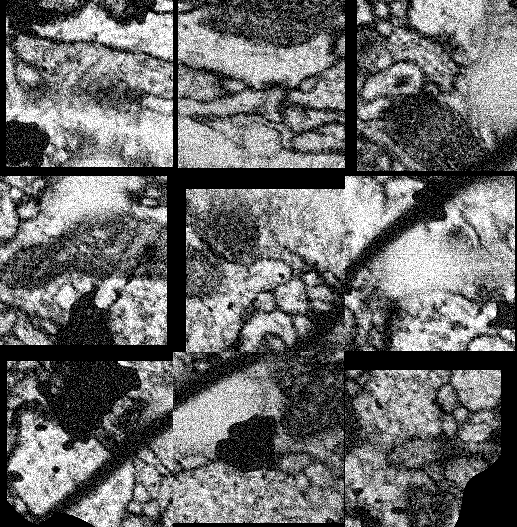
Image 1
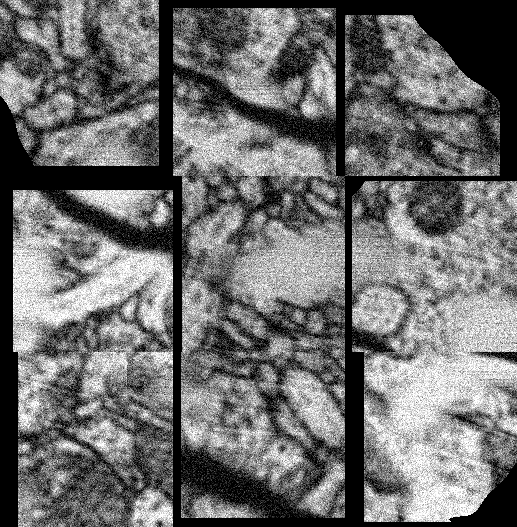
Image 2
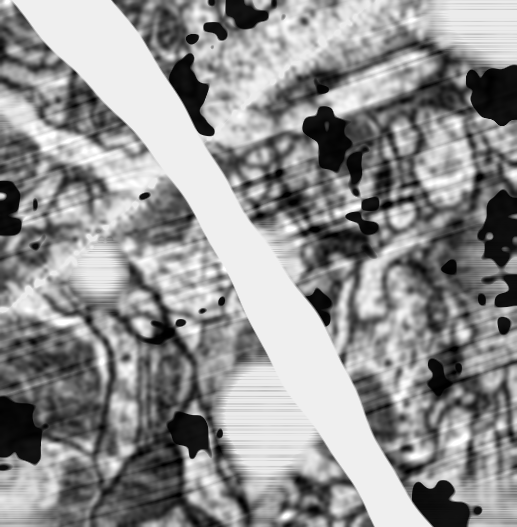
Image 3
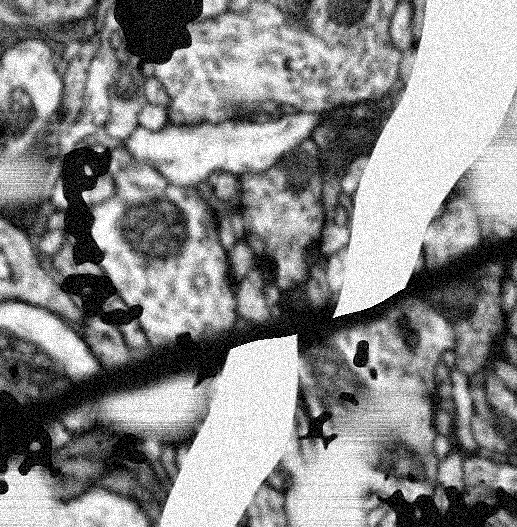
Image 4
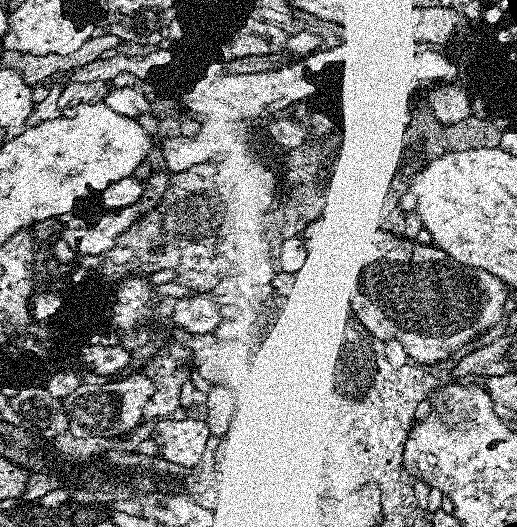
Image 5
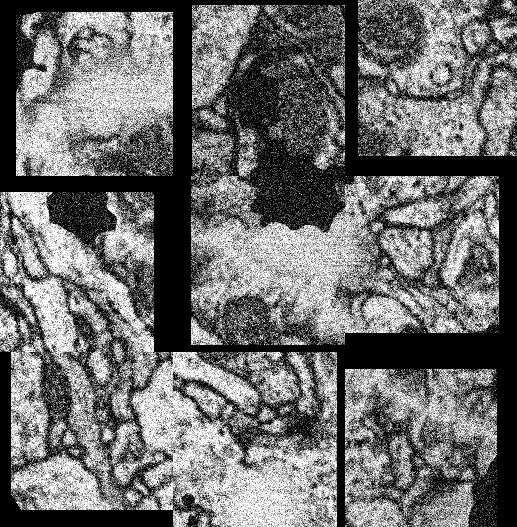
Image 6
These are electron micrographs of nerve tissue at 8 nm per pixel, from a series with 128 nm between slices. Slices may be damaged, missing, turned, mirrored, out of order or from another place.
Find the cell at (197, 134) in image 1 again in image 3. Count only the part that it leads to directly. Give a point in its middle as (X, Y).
(203, 488)

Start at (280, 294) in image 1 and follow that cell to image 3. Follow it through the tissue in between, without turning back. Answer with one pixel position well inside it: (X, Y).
(291, 240)

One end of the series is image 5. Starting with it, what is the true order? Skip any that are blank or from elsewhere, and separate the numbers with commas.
5, 6, 2, 3, 4, 1

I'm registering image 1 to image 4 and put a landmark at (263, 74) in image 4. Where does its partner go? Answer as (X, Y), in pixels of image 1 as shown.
(392, 393)

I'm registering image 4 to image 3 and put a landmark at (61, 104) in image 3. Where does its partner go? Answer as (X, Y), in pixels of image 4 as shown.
(84, 74)

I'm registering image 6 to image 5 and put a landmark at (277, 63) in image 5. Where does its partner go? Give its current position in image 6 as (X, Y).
(59, 251)

